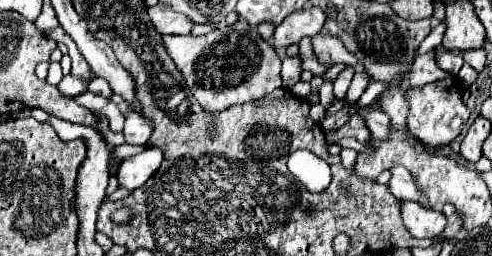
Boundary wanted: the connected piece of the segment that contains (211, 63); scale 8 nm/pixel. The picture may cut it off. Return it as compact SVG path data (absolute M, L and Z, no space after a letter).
M238 20L234 26L218 28L206 36L164 36L162 42L194 98L206 112L222 112L234 104L260 100L282 86L280 58L274 48L258 36L256 28L248 26L244 20Z

